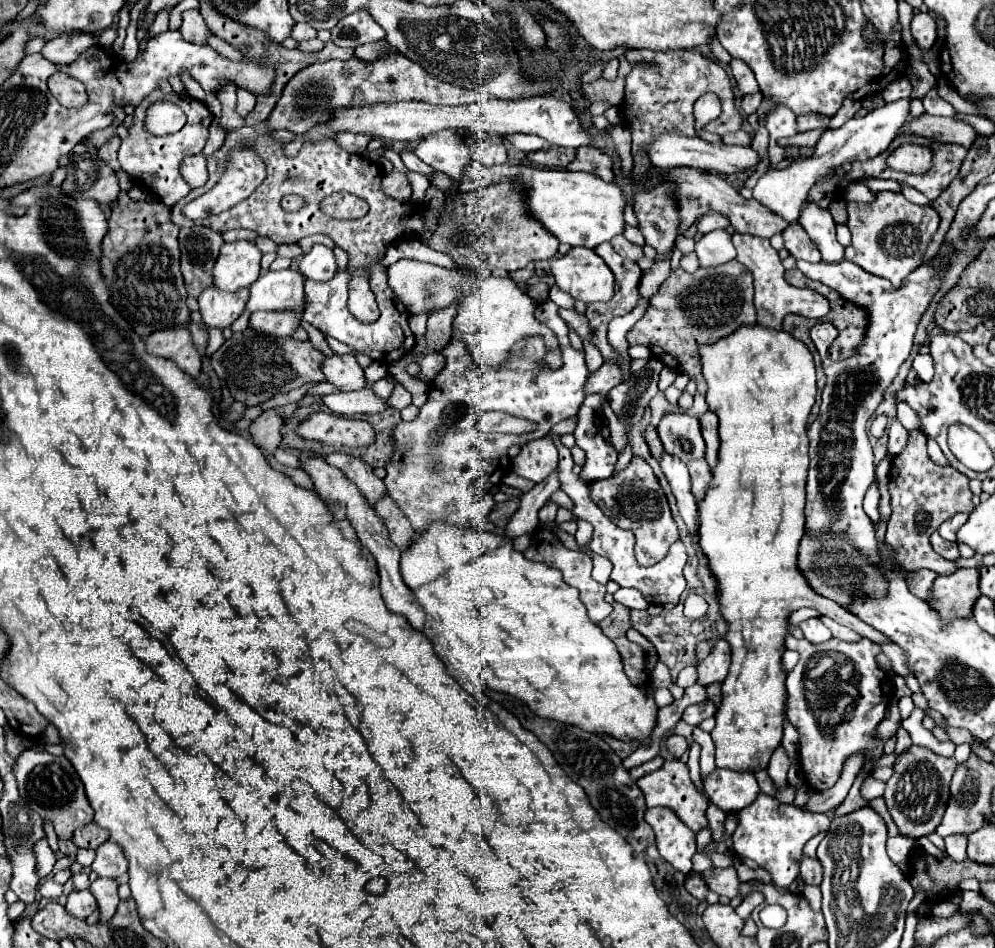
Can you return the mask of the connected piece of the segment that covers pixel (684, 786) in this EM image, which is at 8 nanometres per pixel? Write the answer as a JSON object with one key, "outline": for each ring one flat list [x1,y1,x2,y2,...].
{"outline":[[665,761,661,769,641,777,637,781,637,785,643,791,643,797,645,797,645,803,649,809,651,807,669,807,693,833,699,833,701,829,705,829,709,825,709,821,705,817,709,801,695,789,693,781,689,779,689,769,683,761]]}

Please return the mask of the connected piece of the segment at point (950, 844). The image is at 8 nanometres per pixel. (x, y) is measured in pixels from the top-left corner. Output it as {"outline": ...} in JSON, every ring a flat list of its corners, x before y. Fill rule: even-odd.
{"outline":[[949,835,945,837,948,855,957,862,967,859,967,835]]}

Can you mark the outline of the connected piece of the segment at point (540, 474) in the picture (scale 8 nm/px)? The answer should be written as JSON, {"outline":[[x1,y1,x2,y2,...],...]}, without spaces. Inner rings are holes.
{"outline":[[549,437,531,441,521,447,521,453,513,459,513,471,533,483,541,483,557,467,557,447]]}

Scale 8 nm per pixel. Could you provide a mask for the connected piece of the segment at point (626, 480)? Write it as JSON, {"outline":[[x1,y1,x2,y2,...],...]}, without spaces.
{"outline":[[633,457,629,467,625,471,621,471,619,475,605,479,605,481,593,481,589,485,589,489,591,489,593,501,601,507,601,511,607,517,611,517,611,521,617,527,629,529,635,533,635,537,637,537,635,555,641,565,651,567,651,565,659,563,667,555,671,543,675,543,679,539,679,531,671,517,667,497,657,481,653,469,641,457]]}

